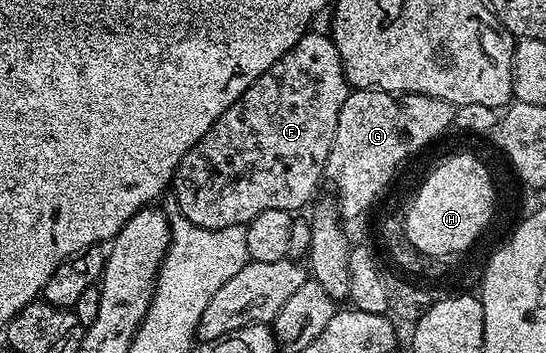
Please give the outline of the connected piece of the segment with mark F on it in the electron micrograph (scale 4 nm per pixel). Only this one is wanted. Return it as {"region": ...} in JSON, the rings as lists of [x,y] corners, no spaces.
{"region":[[[311,31],[304,33],[302,39],[298,39],[298,43],[294,43],[294,47],[290,47],[290,51],[286,51],[286,55],[282,55],[282,59],[278,59],[278,63],[271,65],[234,104],[226,107],[224,115],[215,121],[210,127],[210,131],[206,131],[206,135],[202,135],[202,139],[198,139],[198,143],[194,143],[194,147],[190,147],[190,151],[186,151],[182,163],[178,163],[170,186],[170,193],[176,196],[176,205],[180,208],[177,209],[179,216],[190,219],[192,223],[200,227],[221,229],[234,225],[247,226],[252,217],[262,215],[262,211],[274,211],[275,209],[303,210],[300,208],[315,195],[316,184],[319,183],[320,177],[322,181],[325,176],[330,147],[334,143],[334,131],[338,128],[338,111],[342,111],[342,103],[346,103],[349,92],[350,86],[342,71],[342,59],[338,55],[338,47],[332,42],[331,36],[328,33]]]}

